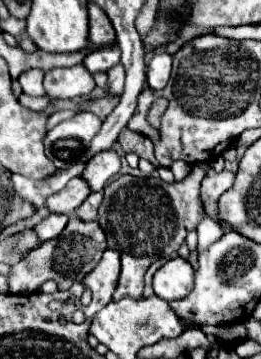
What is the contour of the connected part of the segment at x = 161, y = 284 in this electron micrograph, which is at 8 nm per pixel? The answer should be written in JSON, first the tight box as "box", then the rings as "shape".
{"box":[153,258,193,302],"shape":[[[173,258],[153,276],[153,290],[159,298],[173,302],[181,300],[193,288],[193,266],[183,258]]]}

